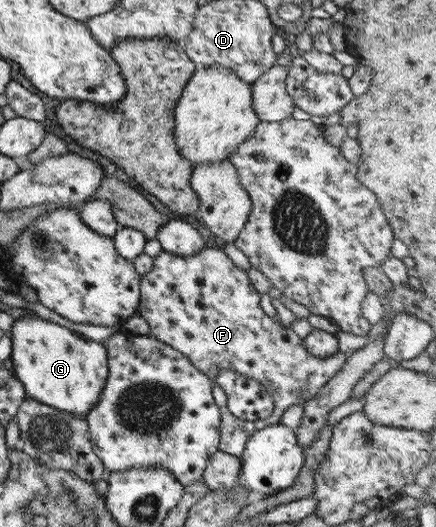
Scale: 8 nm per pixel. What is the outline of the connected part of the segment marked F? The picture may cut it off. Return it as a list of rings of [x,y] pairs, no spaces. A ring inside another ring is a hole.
[[[204,244],[199,253],[189,258],[173,255],[169,251],[161,251],[152,258],[151,271],[140,276],[139,291],[137,314],[147,322],[149,335],[187,356],[191,364],[207,378],[213,380],[221,369],[231,369],[239,375],[257,381],[271,396],[274,405],[272,412],[265,419],[247,421],[237,419],[227,411],[224,391],[217,384],[213,385],[212,398],[221,418],[218,449],[223,453],[239,456],[247,438],[255,430],[271,424],[279,424],[281,414],[287,410],[287,407],[293,404],[303,405],[311,399],[311,396],[321,389],[345,363],[347,355],[339,350],[323,359],[309,355],[305,351],[302,339],[297,337],[290,327],[283,326],[277,316],[270,318],[265,315],[259,306],[260,294],[251,286],[247,272],[233,265],[233,261],[225,255],[221,247],[212,248]]]

